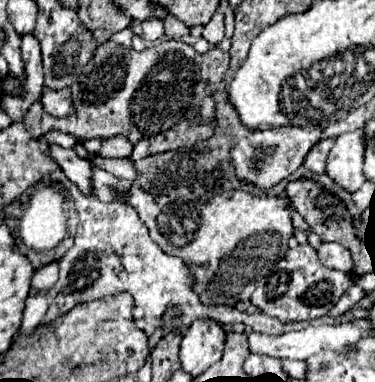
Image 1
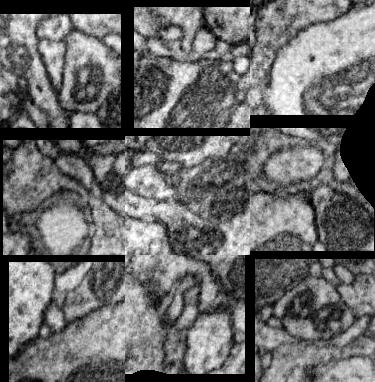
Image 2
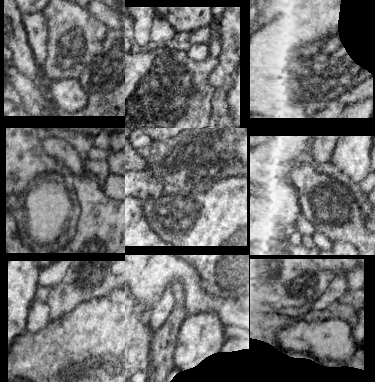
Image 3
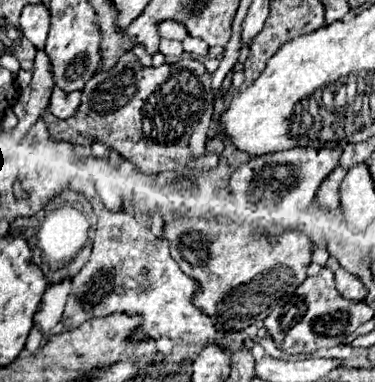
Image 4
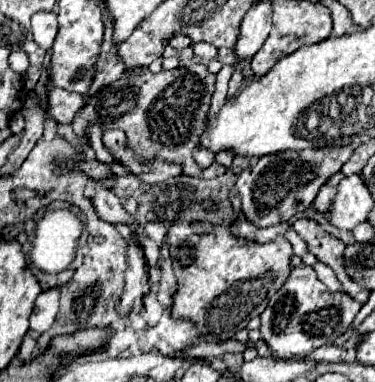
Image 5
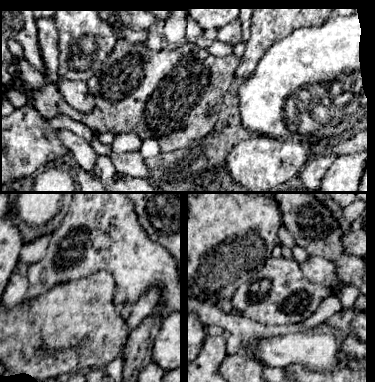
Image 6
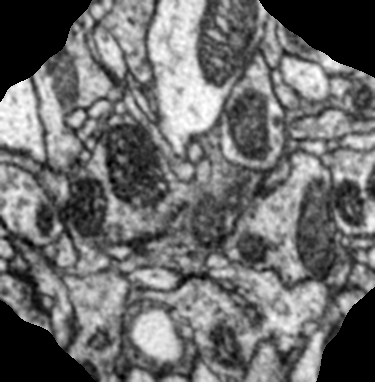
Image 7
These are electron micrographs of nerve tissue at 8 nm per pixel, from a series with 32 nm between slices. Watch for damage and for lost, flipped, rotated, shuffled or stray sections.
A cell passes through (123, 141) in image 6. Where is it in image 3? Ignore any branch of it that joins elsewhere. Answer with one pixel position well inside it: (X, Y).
(117, 143)

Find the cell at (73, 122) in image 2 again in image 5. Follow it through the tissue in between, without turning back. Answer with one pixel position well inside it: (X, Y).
(62, 106)

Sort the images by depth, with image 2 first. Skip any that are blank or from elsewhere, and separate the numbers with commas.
2, 3, 6, 1, 4, 7, 5

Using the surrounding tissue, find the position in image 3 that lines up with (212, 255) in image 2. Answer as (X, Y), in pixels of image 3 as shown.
(198, 240)

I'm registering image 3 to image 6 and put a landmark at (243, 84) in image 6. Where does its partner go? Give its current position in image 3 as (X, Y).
(225, 88)

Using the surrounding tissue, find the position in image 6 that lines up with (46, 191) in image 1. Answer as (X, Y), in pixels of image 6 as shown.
(56, 175)

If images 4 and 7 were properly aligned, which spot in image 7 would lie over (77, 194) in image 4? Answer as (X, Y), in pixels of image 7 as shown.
(133, 302)

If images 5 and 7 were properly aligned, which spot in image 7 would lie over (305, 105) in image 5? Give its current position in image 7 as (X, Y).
(198, 60)

